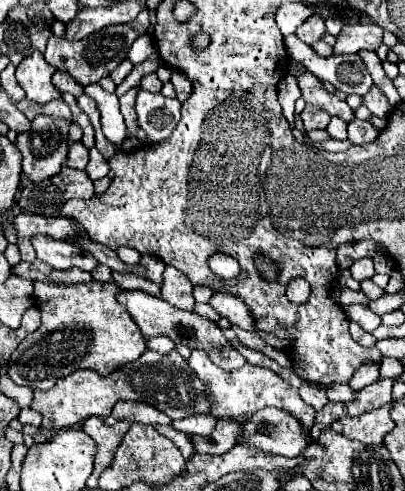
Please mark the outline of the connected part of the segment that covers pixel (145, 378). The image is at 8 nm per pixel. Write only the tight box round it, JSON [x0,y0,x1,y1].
[31,349,209,429]

